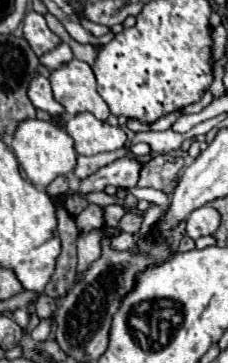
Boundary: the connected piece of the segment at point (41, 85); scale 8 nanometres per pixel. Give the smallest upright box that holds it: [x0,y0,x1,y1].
[28,75,64,115]

